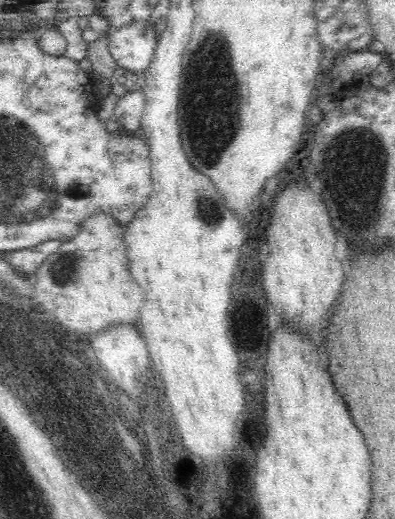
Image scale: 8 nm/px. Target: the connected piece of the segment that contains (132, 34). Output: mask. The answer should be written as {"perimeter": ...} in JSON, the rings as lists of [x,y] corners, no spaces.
{"perimeter":[[[136,21],[108,34],[110,55],[116,66],[132,72],[144,71],[156,53],[154,23]]]}

